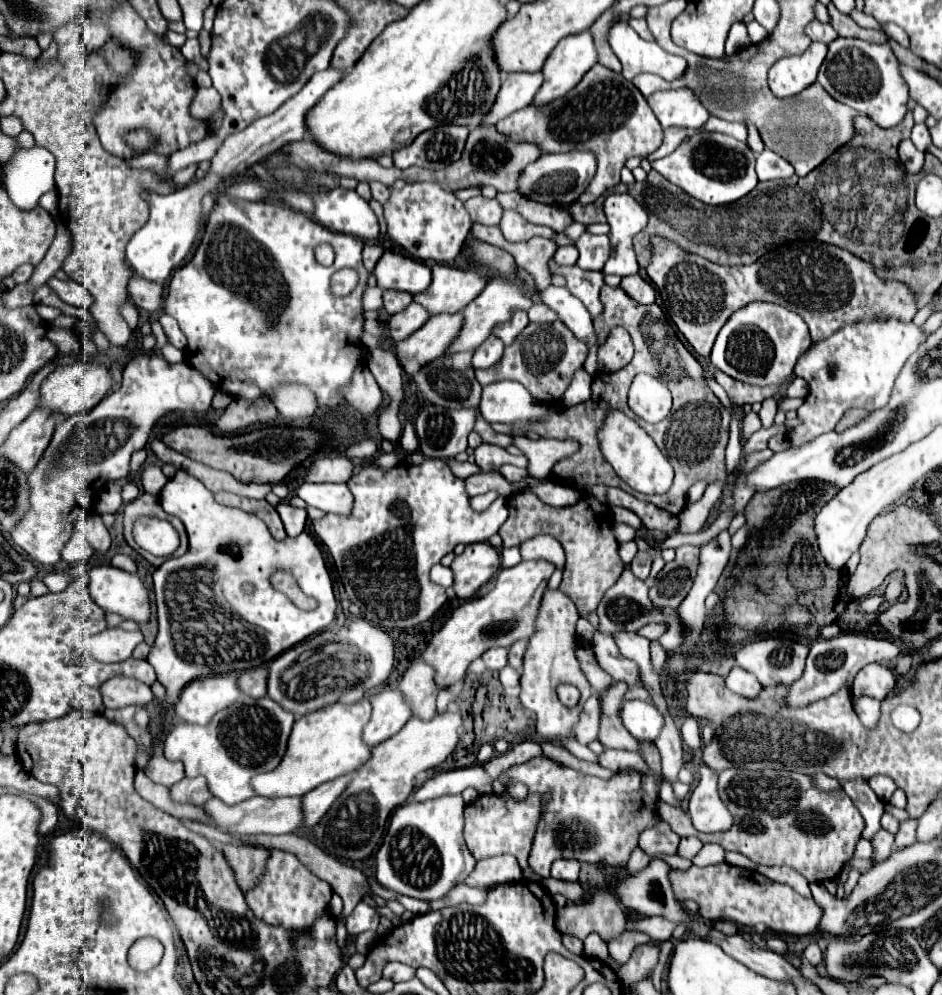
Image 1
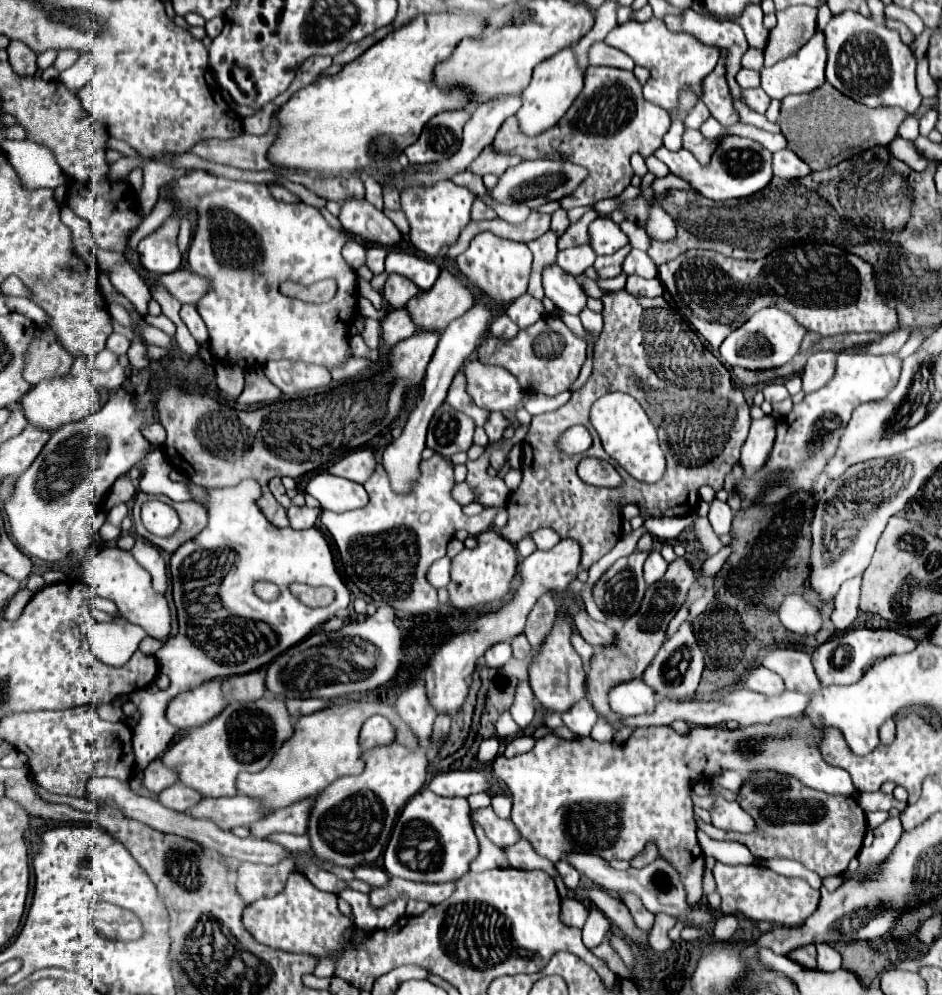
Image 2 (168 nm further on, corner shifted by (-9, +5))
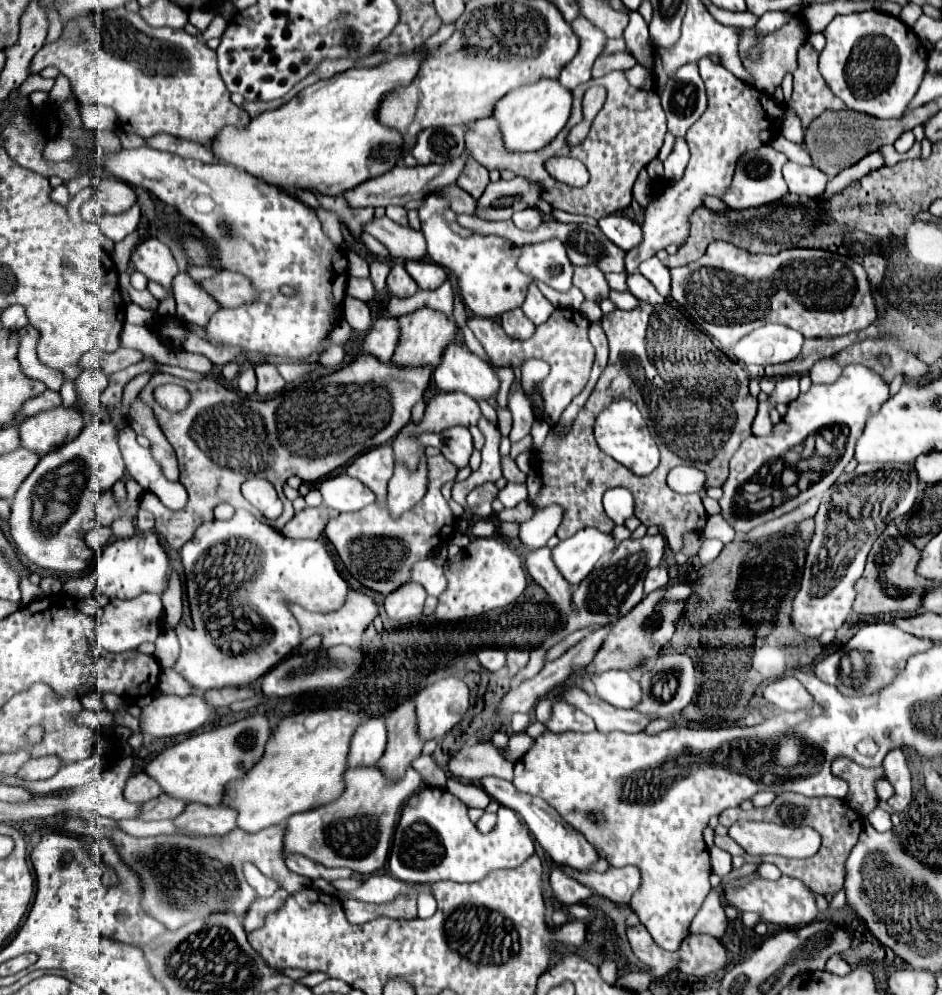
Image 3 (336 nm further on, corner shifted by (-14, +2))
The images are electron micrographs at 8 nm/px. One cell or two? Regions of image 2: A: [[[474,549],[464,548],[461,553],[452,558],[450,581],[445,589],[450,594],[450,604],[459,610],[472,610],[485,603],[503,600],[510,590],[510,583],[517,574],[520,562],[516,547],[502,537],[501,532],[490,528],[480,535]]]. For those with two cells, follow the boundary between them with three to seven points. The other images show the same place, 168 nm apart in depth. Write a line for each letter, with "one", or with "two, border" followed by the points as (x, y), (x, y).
A: one

